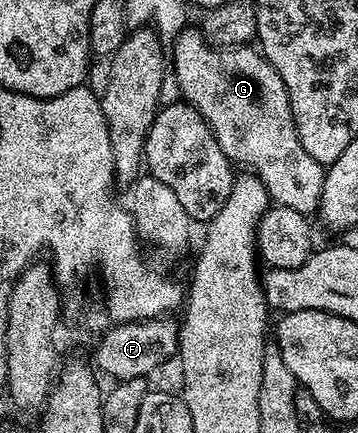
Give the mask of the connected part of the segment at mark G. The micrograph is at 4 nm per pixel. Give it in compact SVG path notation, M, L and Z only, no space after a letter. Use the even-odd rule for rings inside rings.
M186 26L171 45L171 72L177 84L181 87L181 96L188 103L192 104L194 108L197 108L199 114L203 114L203 118L209 123L209 129L215 134L215 138L219 142L219 148L223 150L223 154L228 158L230 165L238 166L237 164L242 164L245 167L242 169L248 170L252 175L257 176L259 182L263 182L270 201L274 205L290 208L291 210L299 210L306 214L316 213L320 209L326 165L315 162L315 158L311 158L311 154L307 154L307 150L303 150L303 142L299 142L299 134L295 130L295 118L291 114L291 102L289 101L287 86L283 86L283 78L279 78L275 66L271 66L271 62L267 62L267 58L262 56L256 47L218 46L207 39L204 31L197 29L196 32L192 26Z

